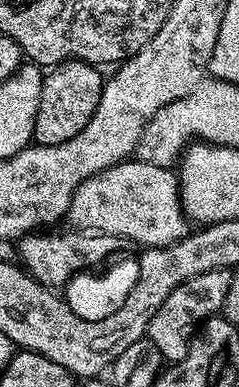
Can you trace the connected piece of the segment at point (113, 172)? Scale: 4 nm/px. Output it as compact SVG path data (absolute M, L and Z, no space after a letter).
M136 160L119 162L79 184L67 218L82 232L114 234L130 243L138 242L141 248L166 246L185 237L191 230L191 223L181 208L176 173L167 166Z

